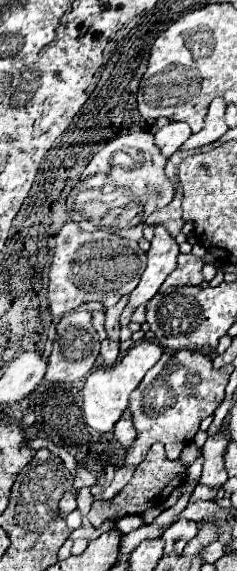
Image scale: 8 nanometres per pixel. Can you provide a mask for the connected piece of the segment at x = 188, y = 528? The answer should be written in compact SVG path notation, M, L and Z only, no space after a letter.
M176 519L162 535L162 539L166 541L164 553L182 553L186 543L190 539L194 539L194 535L198 533L198 525L194 521L186 521L186 519Z

